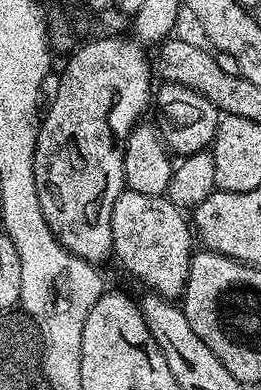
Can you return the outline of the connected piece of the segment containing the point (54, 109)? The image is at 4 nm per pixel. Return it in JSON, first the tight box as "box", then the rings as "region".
{"box":[34,39,152,265],"region":[[[94,39],[80,47],[69,56],[71,59],[54,91],[54,100],[40,119],[34,154],[36,193],[40,197],[40,209],[44,209],[44,221],[48,221],[62,245],[76,257],[101,265],[106,258],[111,258],[114,250],[112,209],[126,187],[124,144],[131,131],[139,126],[138,118],[145,113],[146,106],[152,103],[152,63],[148,51],[146,55],[134,39]]]}

